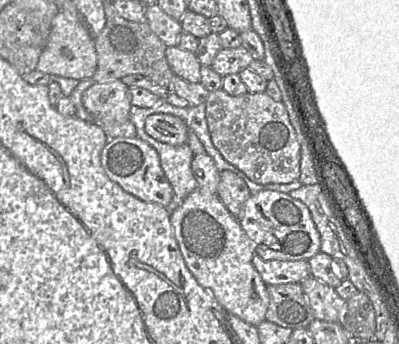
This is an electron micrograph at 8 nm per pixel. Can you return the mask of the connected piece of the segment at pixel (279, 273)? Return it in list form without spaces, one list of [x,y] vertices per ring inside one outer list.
[[[254,255],[252,264],[267,286],[300,283],[311,276],[308,260],[264,260]]]

